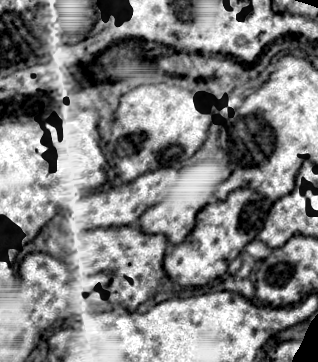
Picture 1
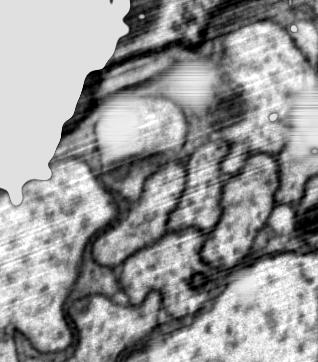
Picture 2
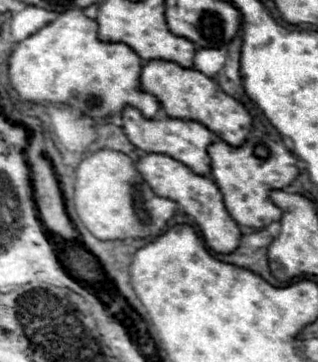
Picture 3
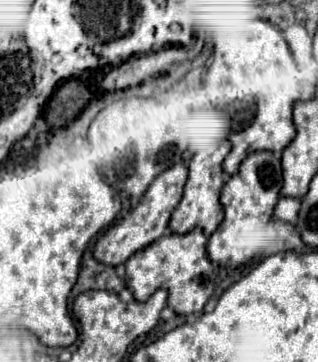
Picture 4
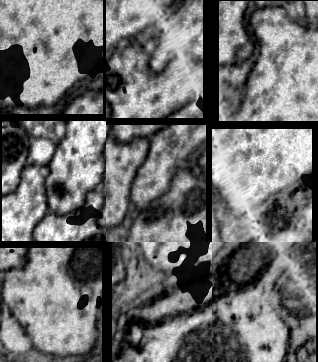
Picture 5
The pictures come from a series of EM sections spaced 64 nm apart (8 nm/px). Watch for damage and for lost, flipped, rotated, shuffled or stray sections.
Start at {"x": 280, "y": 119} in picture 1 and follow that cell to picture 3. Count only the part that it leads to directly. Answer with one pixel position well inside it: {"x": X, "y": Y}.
{"x": 66, "y": 62}

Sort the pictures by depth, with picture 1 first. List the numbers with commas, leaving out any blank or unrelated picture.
1, 4, 5, 2, 3

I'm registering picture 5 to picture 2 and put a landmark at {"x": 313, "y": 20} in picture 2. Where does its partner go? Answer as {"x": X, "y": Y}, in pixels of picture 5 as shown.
{"x": 5, "y": 353}

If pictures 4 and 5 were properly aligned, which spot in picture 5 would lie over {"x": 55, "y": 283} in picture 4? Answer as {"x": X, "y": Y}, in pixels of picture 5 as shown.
{"x": 272, "y": 72}

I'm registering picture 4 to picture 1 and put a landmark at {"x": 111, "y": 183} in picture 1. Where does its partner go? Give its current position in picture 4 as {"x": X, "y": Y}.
{"x": 126, "y": 207}

